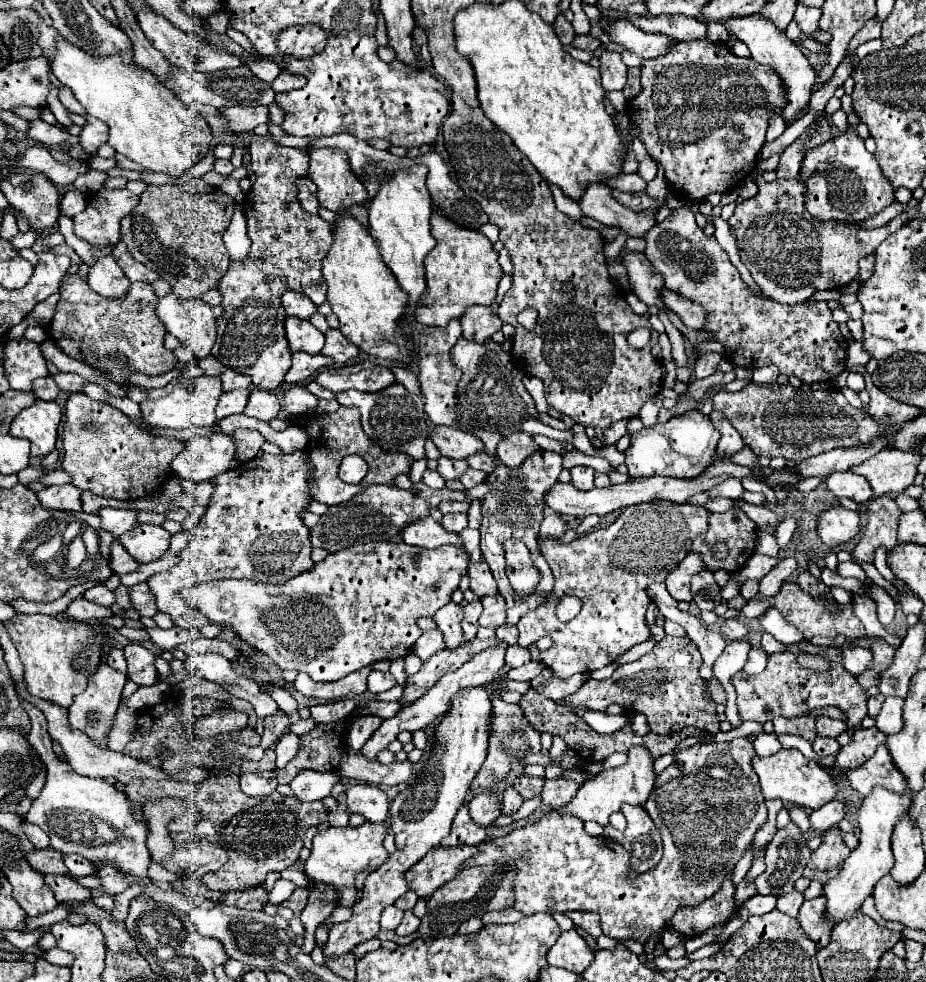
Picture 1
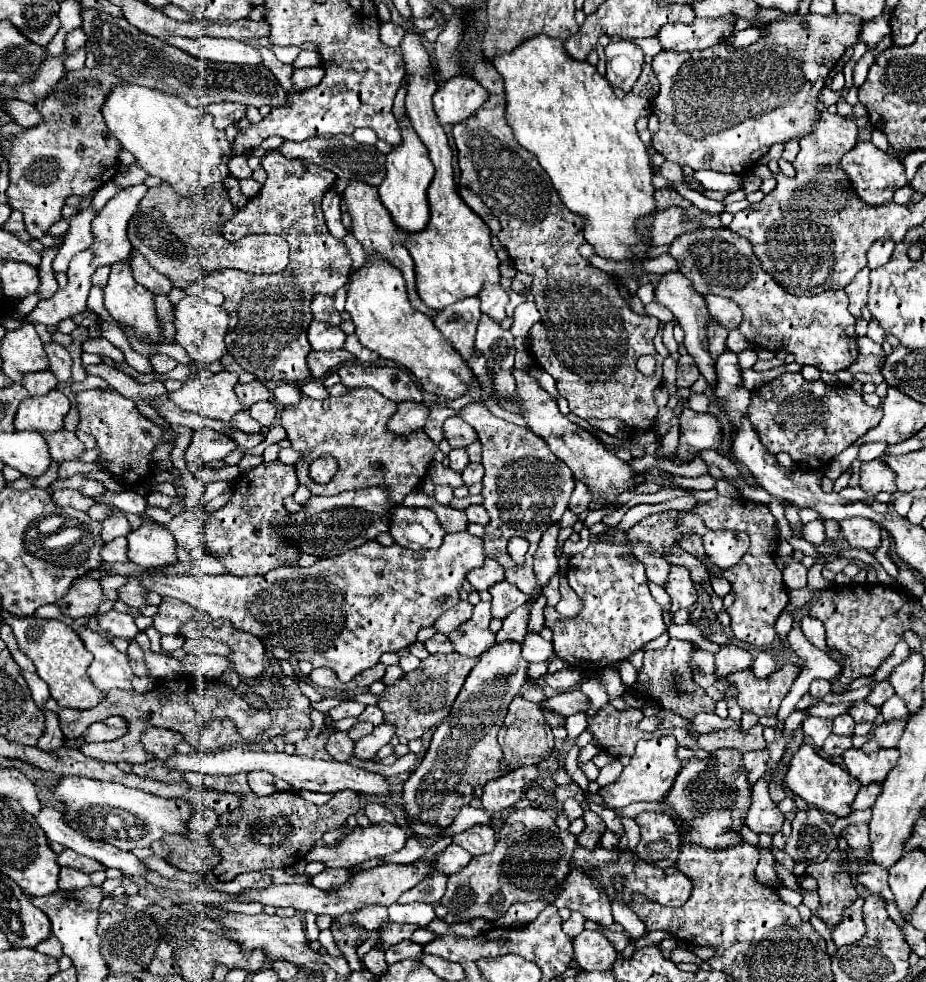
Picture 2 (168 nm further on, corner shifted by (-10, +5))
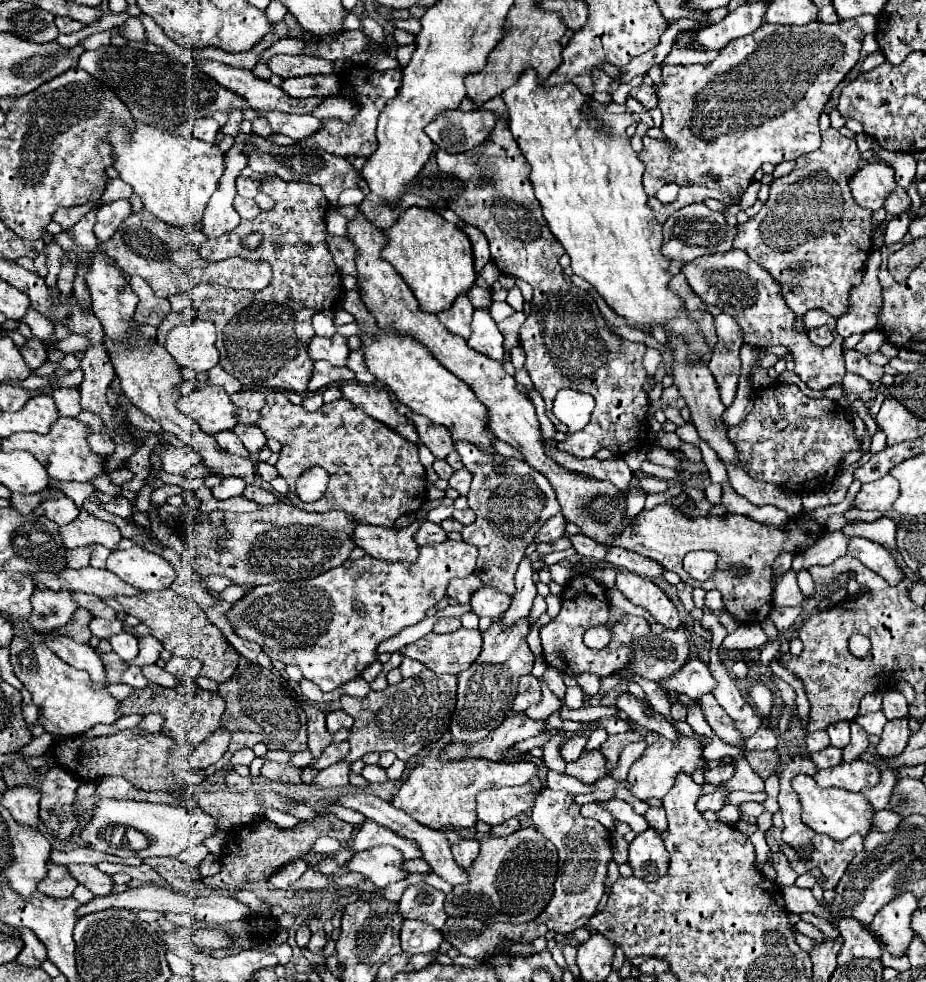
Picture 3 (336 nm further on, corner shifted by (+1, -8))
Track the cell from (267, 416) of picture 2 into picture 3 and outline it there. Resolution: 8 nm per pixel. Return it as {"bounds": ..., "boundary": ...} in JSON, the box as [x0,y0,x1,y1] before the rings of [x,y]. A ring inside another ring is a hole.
{"bounds":[235,423,265,453],"boundary":[[[239,423],[235,429],[235,435],[241,439],[241,443],[245,445],[245,449],[249,453],[259,453],[265,445],[265,435],[259,427],[255,425],[245,425],[245,423]]]}

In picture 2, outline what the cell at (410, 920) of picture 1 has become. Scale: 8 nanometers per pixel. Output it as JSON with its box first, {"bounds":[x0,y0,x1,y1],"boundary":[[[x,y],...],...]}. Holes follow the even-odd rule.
{"bounds":[380,924,416,946],"boundary":[[[386,924],[382,926],[382,936],[380,936],[380,944],[384,946],[392,946],[392,944],[398,944],[402,940],[410,940],[412,932],[416,930],[416,926],[398,926],[398,924]]]}

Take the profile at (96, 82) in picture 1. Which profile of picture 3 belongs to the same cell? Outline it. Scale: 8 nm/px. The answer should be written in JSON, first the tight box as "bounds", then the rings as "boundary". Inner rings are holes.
{"bounds":[109,121,223,227],"boundary":[[[137,121],[135,133],[129,133],[119,123],[111,123],[109,139],[115,149],[115,169],[119,171],[119,177],[133,187],[133,193],[139,195],[145,209],[151,211],[157,219],[165,221],[173,227],[193,227],[201,221],[203,211],[207,209],[209,197],[219,187],[219,179],[223,175],[223,151],[215,143],[203,143],[197,139],[185,139],[179,135],[173,135],[169,131],[149,127],[141,121]]]}

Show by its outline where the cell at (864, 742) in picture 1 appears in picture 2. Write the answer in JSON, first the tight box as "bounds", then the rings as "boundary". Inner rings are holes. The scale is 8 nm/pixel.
{"bounds":[872,718,906,748],"boundary":[[[906,718],[884,722],[882,726],[874,728],[874,732],[872,732],[874,740],[880,744],[880,748],[896,748],[904,726],[906,726]]]}

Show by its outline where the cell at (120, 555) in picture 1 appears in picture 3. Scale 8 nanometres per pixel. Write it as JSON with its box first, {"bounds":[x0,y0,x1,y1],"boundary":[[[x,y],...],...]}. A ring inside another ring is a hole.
{"bounds":[91,545,109,569],"boundary":[[[93,545],[91,547],[91,567],[95,567],[95,569],[105,569],[105,559],[109,557],[109,549],[107,547],[103,547],[103,545]]]}

